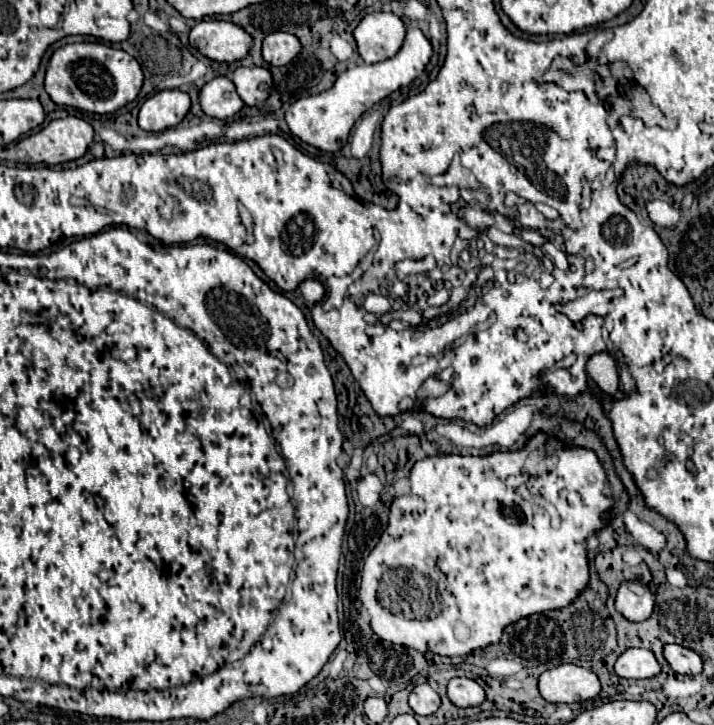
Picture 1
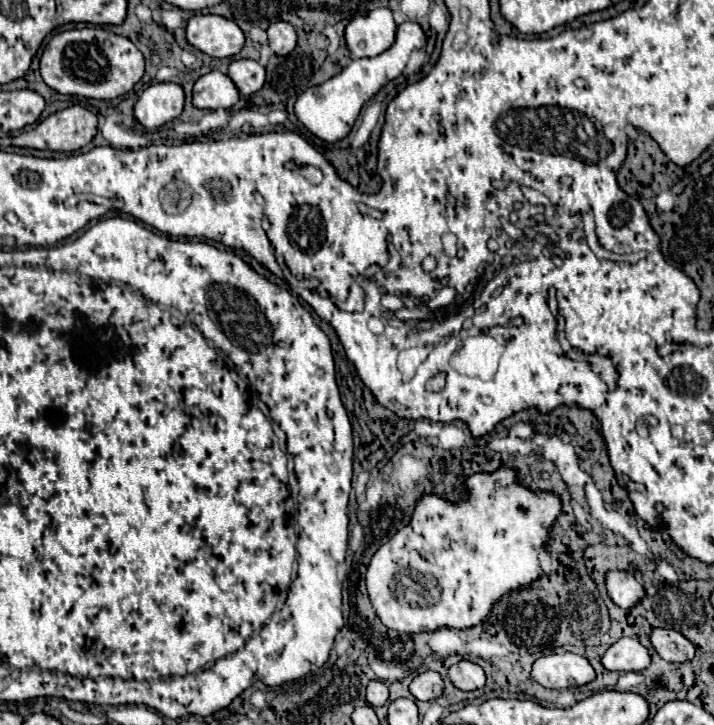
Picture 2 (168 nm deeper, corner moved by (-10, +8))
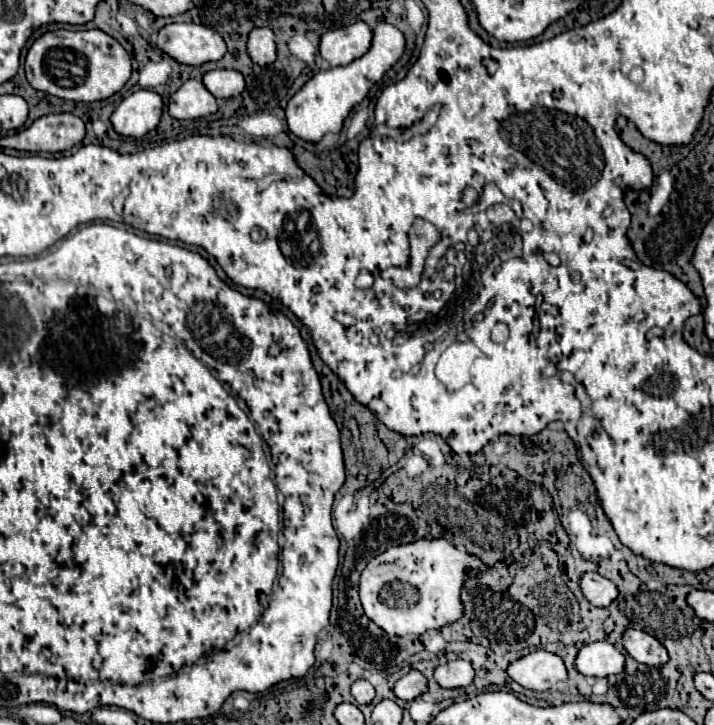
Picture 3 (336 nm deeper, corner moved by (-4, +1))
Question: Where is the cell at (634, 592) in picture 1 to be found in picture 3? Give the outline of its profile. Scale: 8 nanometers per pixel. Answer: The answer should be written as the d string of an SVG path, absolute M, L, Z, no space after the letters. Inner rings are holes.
M584 572L580 576L580 590L590 604L604 606L604 608L610 606L618 596L616 586L596 572Z

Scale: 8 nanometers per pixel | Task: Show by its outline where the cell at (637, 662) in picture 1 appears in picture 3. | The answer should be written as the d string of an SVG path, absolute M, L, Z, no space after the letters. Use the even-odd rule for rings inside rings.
M590 642L578 650L574 668L584 676L610 676L624 670L624 656L608 642Z

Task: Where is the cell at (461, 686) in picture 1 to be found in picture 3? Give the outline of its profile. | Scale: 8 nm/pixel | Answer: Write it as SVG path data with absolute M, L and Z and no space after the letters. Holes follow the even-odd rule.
M452 660L434 668L434 678L442 688L468 686L474 680L474 668L466 660Z

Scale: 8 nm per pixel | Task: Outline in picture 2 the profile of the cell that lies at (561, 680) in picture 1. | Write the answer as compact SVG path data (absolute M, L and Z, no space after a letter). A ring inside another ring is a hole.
M560 653L540 657L532 665L532 677L546 689L568 689L594 681L596 671L582 655Z

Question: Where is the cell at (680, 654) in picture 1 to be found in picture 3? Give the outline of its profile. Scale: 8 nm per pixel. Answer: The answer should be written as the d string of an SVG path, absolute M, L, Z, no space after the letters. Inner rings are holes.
M634 628L624 630L622 646L636 662L642 662L646 666L660 666L668 660L666 648L654 636L642 630L634 630Z

